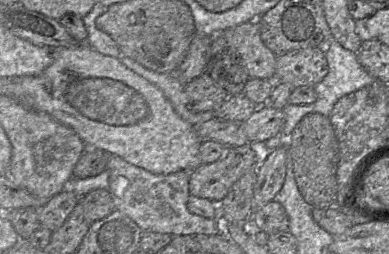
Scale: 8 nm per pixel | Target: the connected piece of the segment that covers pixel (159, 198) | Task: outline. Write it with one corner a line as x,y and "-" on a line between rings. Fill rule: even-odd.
109,156
106,170
109,172
108,190
113,198
115,210
131,218
143,232
151,231
171,236
211,236
222,232
221,217
208,219
189,212
187,201
190,196
191,171
183,170
168,175
153,174
118,156

